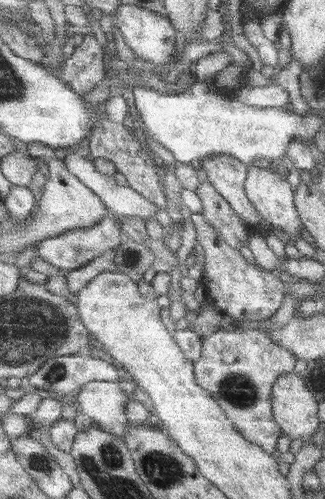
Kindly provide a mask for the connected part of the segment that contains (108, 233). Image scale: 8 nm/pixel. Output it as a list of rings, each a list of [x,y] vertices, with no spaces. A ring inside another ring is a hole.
[[[106,215],[92,228],[69,230],[60,236],[39,242],[36,247],[37,254],[43,261],[56,266],[61,272],[69,272],[87,266],[99,256],[114,256],[115,249],[121,245],[123,240],[121,222],[115,216]]]

